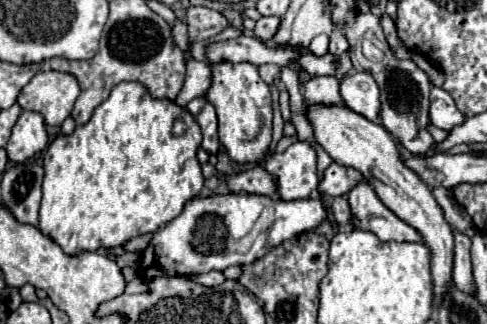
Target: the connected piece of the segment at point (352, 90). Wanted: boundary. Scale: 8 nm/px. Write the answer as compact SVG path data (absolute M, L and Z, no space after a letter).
M351 73L341 81L341 97L349 109L367 117L369 121L379 119L381 101L379 87L369 73Z

